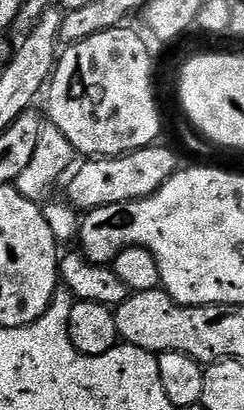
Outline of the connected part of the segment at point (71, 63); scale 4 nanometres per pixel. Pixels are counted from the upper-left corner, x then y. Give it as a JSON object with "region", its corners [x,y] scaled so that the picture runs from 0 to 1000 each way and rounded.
{"region":[[[533,61],[463,66],[393,80],[324,105],[283,107],[250,127],[217,185],[197,205],[205,232],[201,298],[320,366],[336,383],[480,383],[619,356],[664,320],[664,290],[648,283],[639,229],[619,222],[611,185],[639,168],[615,146],[598,105],[533,68]]]}

